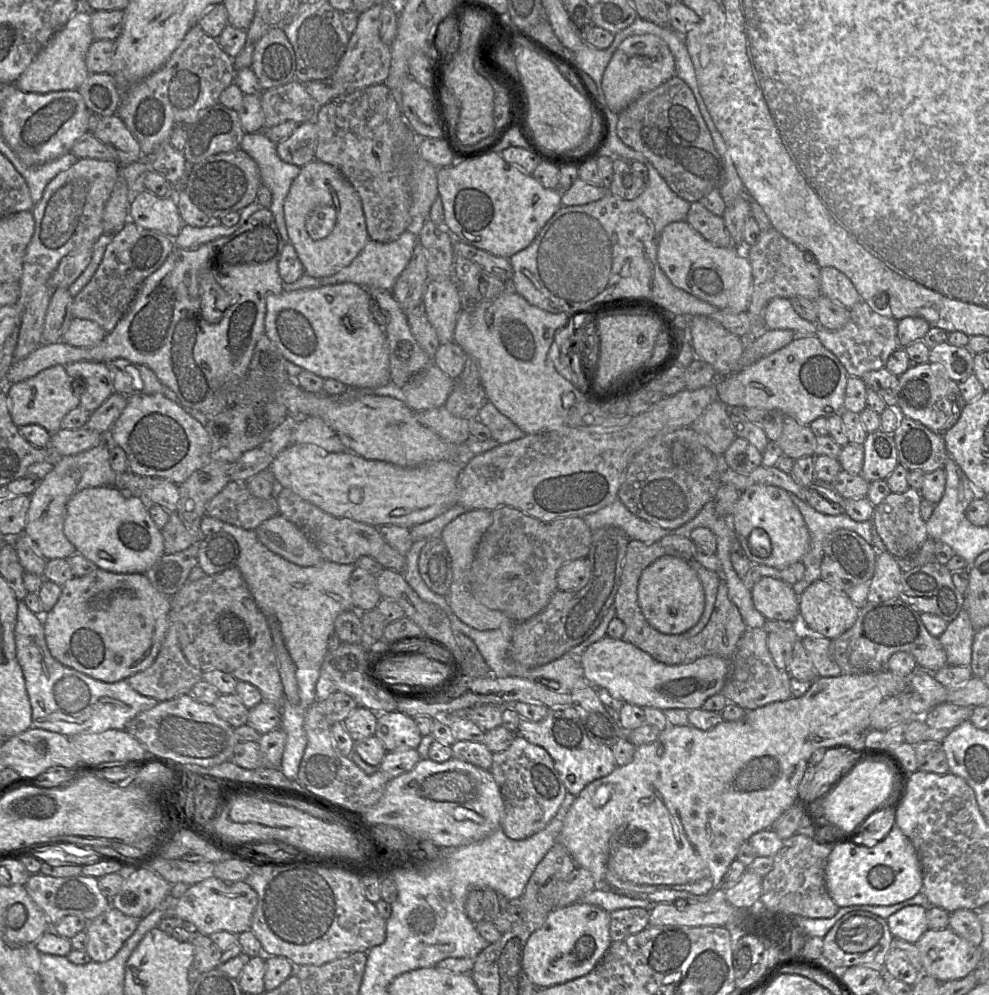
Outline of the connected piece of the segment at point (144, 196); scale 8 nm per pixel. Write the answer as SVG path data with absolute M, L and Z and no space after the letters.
M148 191L136 194L130 205L129 221L173 240L184 225L174 196L158 197Z

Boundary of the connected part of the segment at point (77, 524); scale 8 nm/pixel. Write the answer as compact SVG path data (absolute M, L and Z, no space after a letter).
M115 486L85 488L74 494L67 503L64 534L78 553L94 562L98 568L117 573L146 573L165 553L161 529L148 512L148 503L139 496L121 491Z

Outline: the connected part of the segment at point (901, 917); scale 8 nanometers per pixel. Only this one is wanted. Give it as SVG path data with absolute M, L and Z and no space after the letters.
M912 905L892 914L887 919L887 924L893 937L915 944L929 929L926 911L922 906Z

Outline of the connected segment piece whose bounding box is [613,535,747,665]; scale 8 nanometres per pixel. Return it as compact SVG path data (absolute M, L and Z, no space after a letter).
M667 535L652 544L630 540L623 562L620 585L613 603L616 617L625 625L622 640L635 645L655 660L667 665L687 664L704 656L719 656L729 661L736 649L738 640L747 629L737 606L729 598L726 582L721 576L710 619L703 630L695 636L686 636L684 633L663 634L654 629L645 619L638 603L637 593L642 572L655 560L666 555L675 556L690 563L694 560L695 549L696 545L689 537L680 535Z

